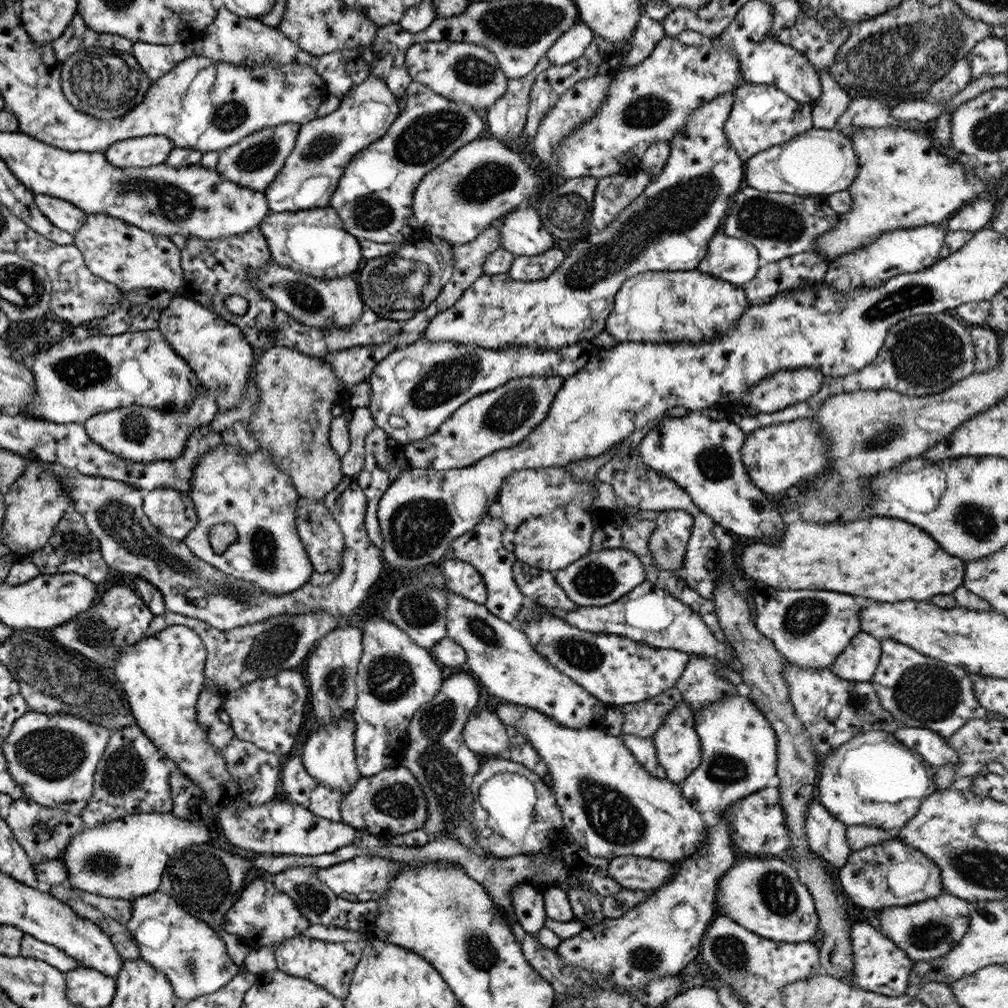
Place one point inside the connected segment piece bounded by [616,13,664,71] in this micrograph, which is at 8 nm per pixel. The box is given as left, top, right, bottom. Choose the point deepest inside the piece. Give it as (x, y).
(647, 31)

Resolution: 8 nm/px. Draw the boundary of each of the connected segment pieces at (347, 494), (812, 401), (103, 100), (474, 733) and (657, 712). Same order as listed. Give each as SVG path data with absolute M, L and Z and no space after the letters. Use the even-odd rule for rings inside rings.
M68 472L64 473L63 476L59 474L59 487L64 488L64 492L68 492L70 508L83 515L83 521L85 521L91 535L97 539L103 561L109 565L109 568L127 572L131 576L141 577L147 580L147 583L151 583L163 597L165 611L205 621L207 625L211 625L217 630L231 630L233 627L263 621L263 619L277 615L298 615L309 611L325 611L329 615L335 615L337 622L340 623L341 620L340 624L344 625L349 612L364 599L369 587L377 580L379 572L386 568L382 564L381 551L369 540L365 532L364 518L367 508L365 494L361 491L356 479L349 476L341 478L339 484L335 486L336 488L320 501L338 524L343 536L341 564L335 571L313 572L311 578L301 588L287 592L287 594L281 594L281 596L269 596L267 592L263 592L247 580L236 579L219 572L211 564L199 560L183 541L171 540L171 538L159 534L142 511L143 492L139 492L127 483Z
M948 313L917 314L907 316L887 330L877 357L866 367L851 374L851 377L824 378L819 391L803 402L793 404L769 414L745 415L739 420L738 428L744 435L757 428L792 422L813 417L821 407L821 396L831 397L849 391L893 390L909 397L937 394L955 385L958 380L974 372L974 348L965 324Z
M85 47L69 54L61 64L61 93L71 106L80 113L113 120L143 102L143 96L152 80L147 77L147 68L140 64L131 52L125 53L114 48Z
M475 707L463 725L461 736L471 752L507 758L509 736L505 725L492 712Z
M673 686L647 700L620 705L623 723L618 738L622 739L624 735L639 736L639 738L652 737L659 725L663 723L667 713L673 707L677 707L679 699L681 694Z

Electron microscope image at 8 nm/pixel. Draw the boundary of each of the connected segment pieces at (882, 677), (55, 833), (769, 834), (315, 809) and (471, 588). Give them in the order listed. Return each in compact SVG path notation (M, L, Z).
M881 640L880 657L869 681L879 704L899 727L926 728L949 738L967 720L985 719L987 716L987 711L975 699L970 676L962 668L933 660L905 644Z
M27 798L12 799L7 806L7 816L4 819L33 867L41 859L59 856L67 844L70 844L71 833L84 827L79 817L63 812L63 810L57 810L57 808L43 808L43 806L39 806Z
M761 787L753 795L745 796L741 800L729 804L725 810L719 812L719 819L729 821L731 825L731 839L734 847L739 849L739 853L747 853L748 856L774 857L788 850L792 844L790 836L785 827L785 817L783 817L783 807L779 803L779 791L777 787Z
M318 784L309 795L306 809L315 816L339 823L341 822L340 799L343 797L343 791Z
M443 558L438 564L439 571L441 571L449 591L471 600L471 602L484 604L487 596L485 585L475 568L463 560L446 560Z

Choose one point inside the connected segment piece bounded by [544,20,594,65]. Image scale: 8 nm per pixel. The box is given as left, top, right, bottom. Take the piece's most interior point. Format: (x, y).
(569, 45)

